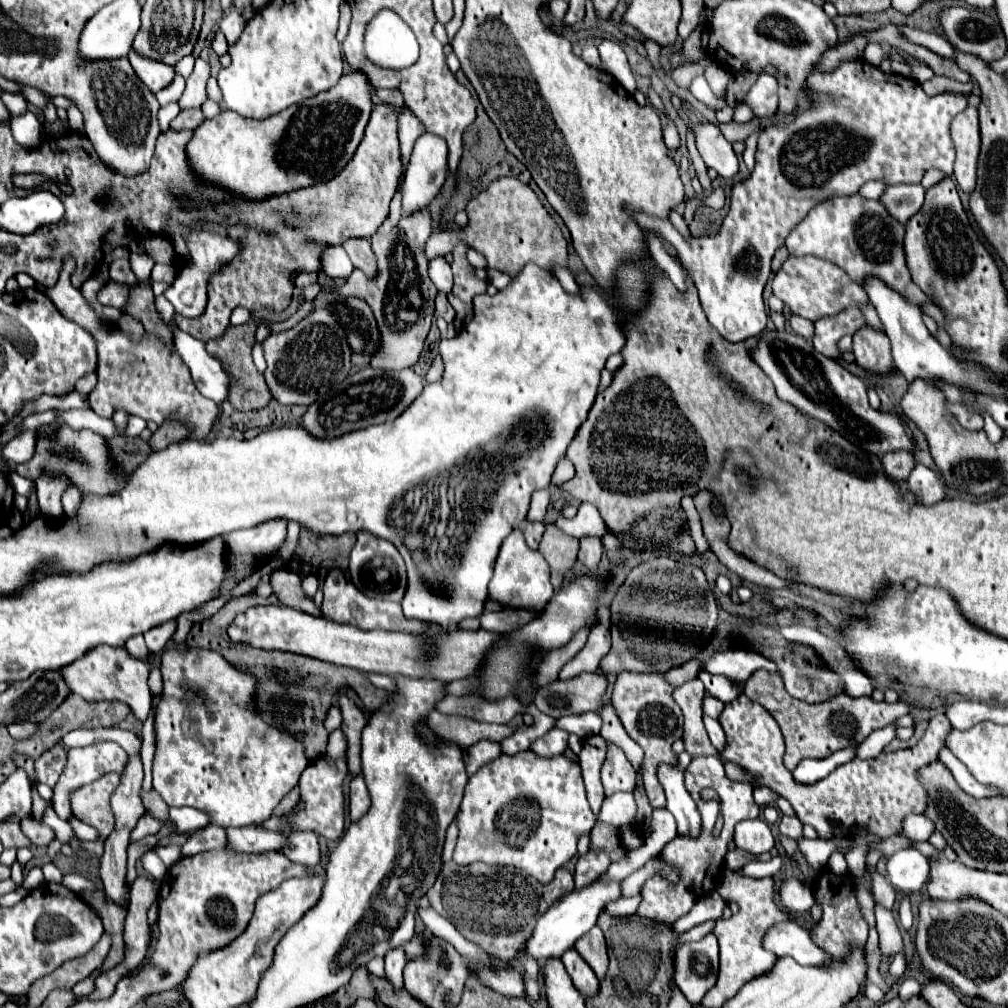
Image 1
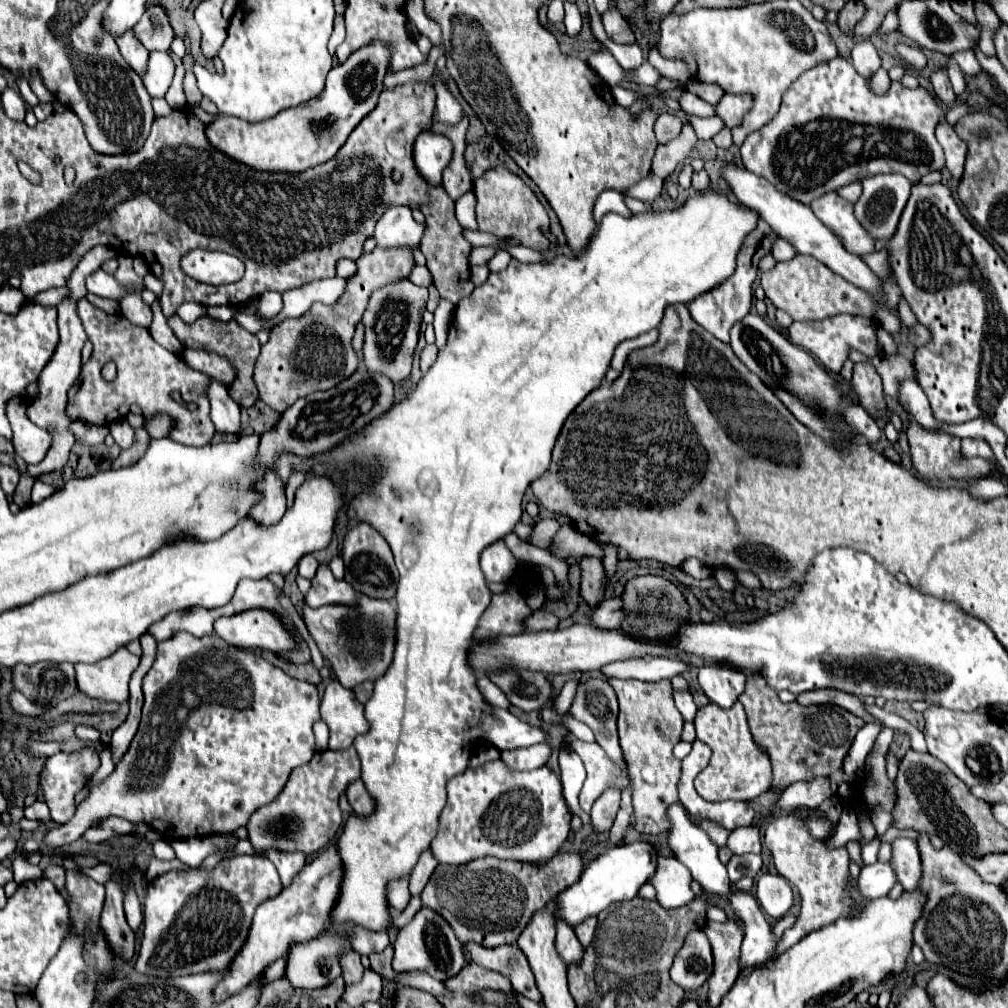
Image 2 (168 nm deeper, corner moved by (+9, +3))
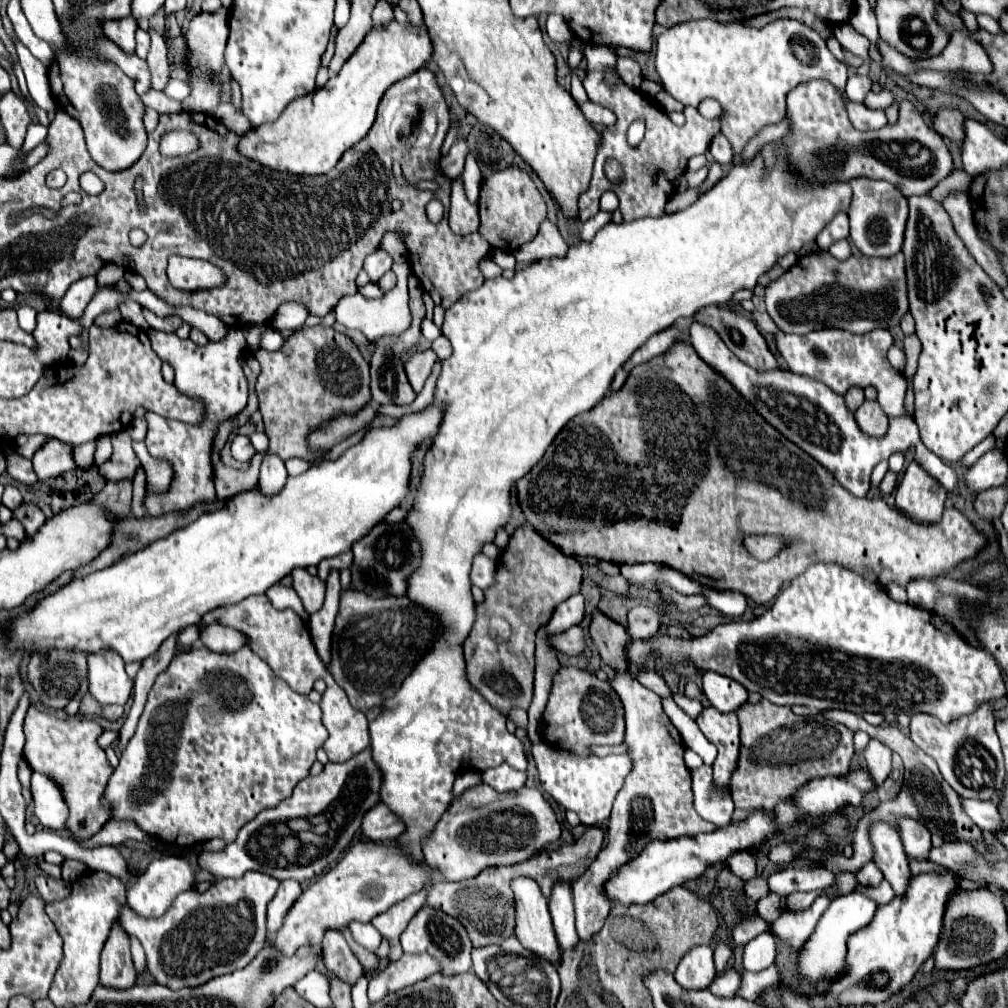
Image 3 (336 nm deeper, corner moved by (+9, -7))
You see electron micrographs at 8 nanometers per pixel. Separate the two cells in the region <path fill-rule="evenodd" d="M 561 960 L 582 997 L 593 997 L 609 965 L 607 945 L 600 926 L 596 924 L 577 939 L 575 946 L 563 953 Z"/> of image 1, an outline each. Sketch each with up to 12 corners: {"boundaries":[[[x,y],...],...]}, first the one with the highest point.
{"boundaries":[[[596,924],[574,947],[598,980],[606,976],[606,941]],[[573,947],[561,960],[582,997],[597,993],[598,977]]]}

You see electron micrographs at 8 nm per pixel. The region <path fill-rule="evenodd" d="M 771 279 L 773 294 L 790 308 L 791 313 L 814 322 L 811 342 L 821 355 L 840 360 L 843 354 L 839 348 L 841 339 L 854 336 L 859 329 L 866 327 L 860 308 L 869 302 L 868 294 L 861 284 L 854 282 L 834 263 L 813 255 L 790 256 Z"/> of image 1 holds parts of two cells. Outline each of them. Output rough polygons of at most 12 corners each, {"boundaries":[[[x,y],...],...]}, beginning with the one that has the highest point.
{"boundaries":[[[788,257],[773,294],[809,322],[869,302],[846,271]],[[860,309],[814,322],[811,342],[821,355],[840,360],[844,336],[866,327]]]}

